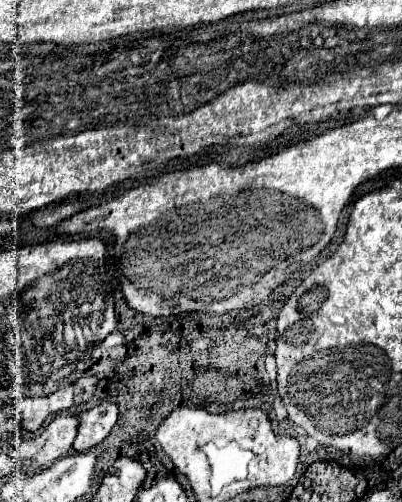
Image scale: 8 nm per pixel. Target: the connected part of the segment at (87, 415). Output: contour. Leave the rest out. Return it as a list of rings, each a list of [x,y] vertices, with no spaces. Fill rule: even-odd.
[[[99,403],[97,407],[83,411],[79,415],[81,425],[79,425],[79,433],[75,437],[73,449],[87,451],[93,445],[101,443],[109,435],[109,431],[113,429],[117,415],[119,415],[119,409],[115,403]]]

